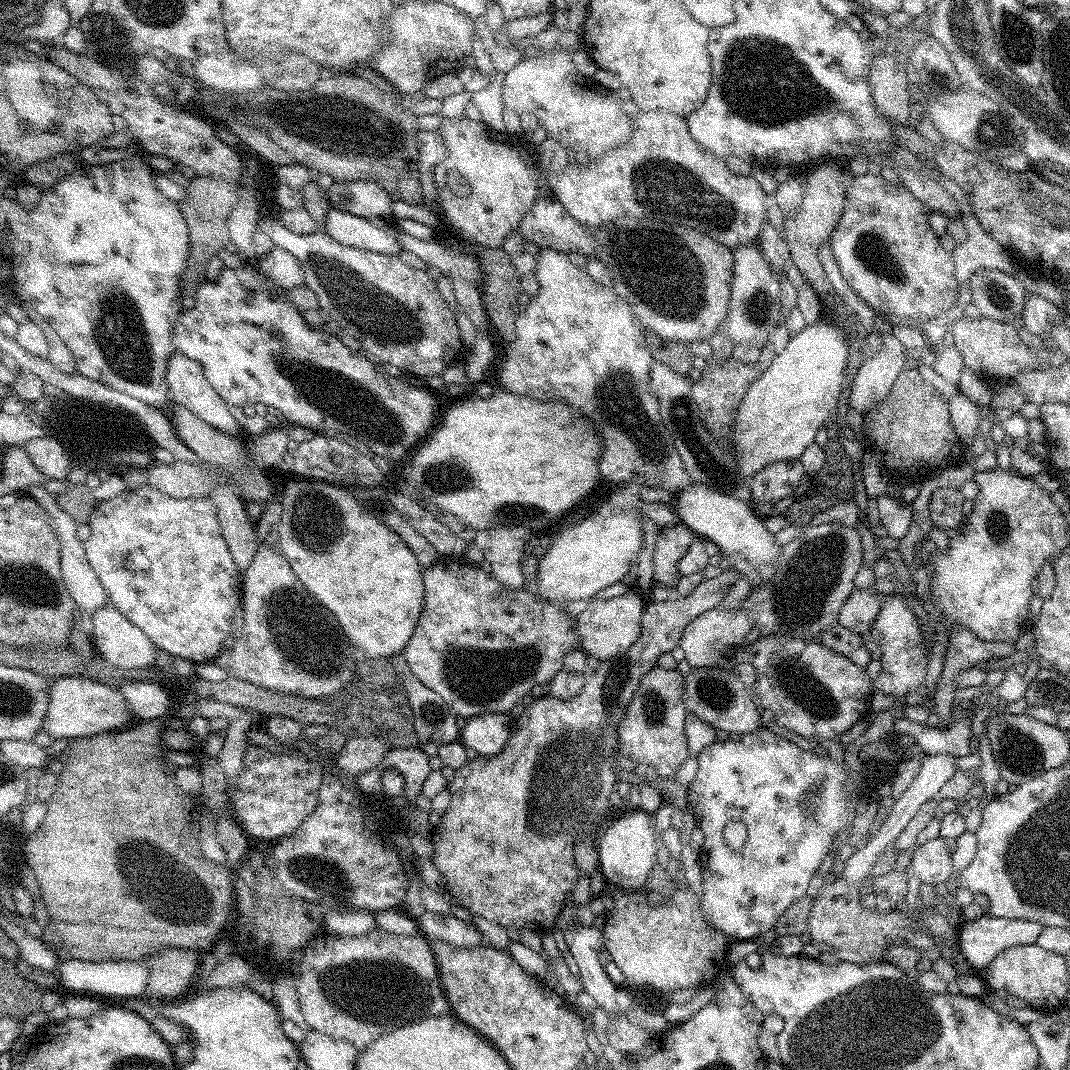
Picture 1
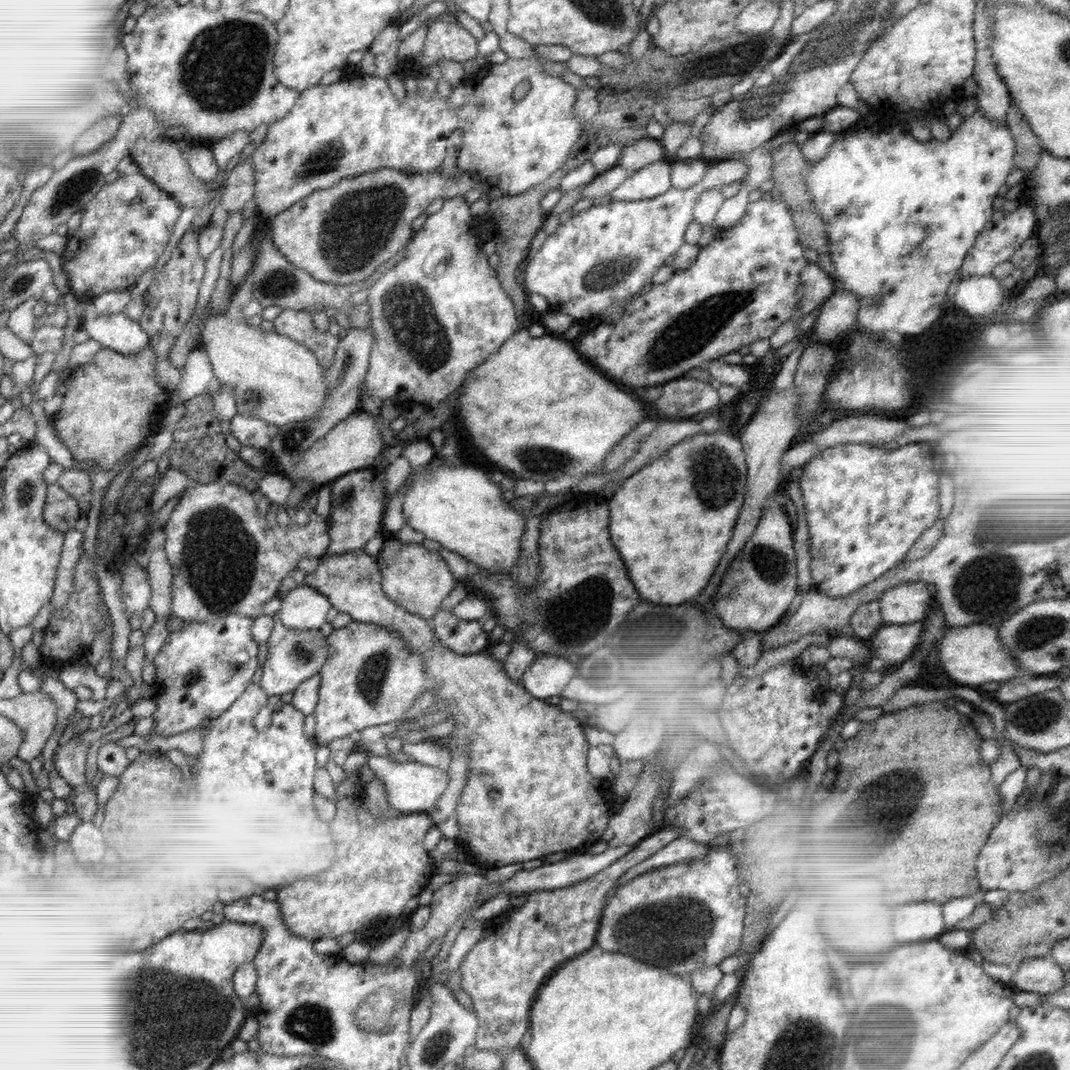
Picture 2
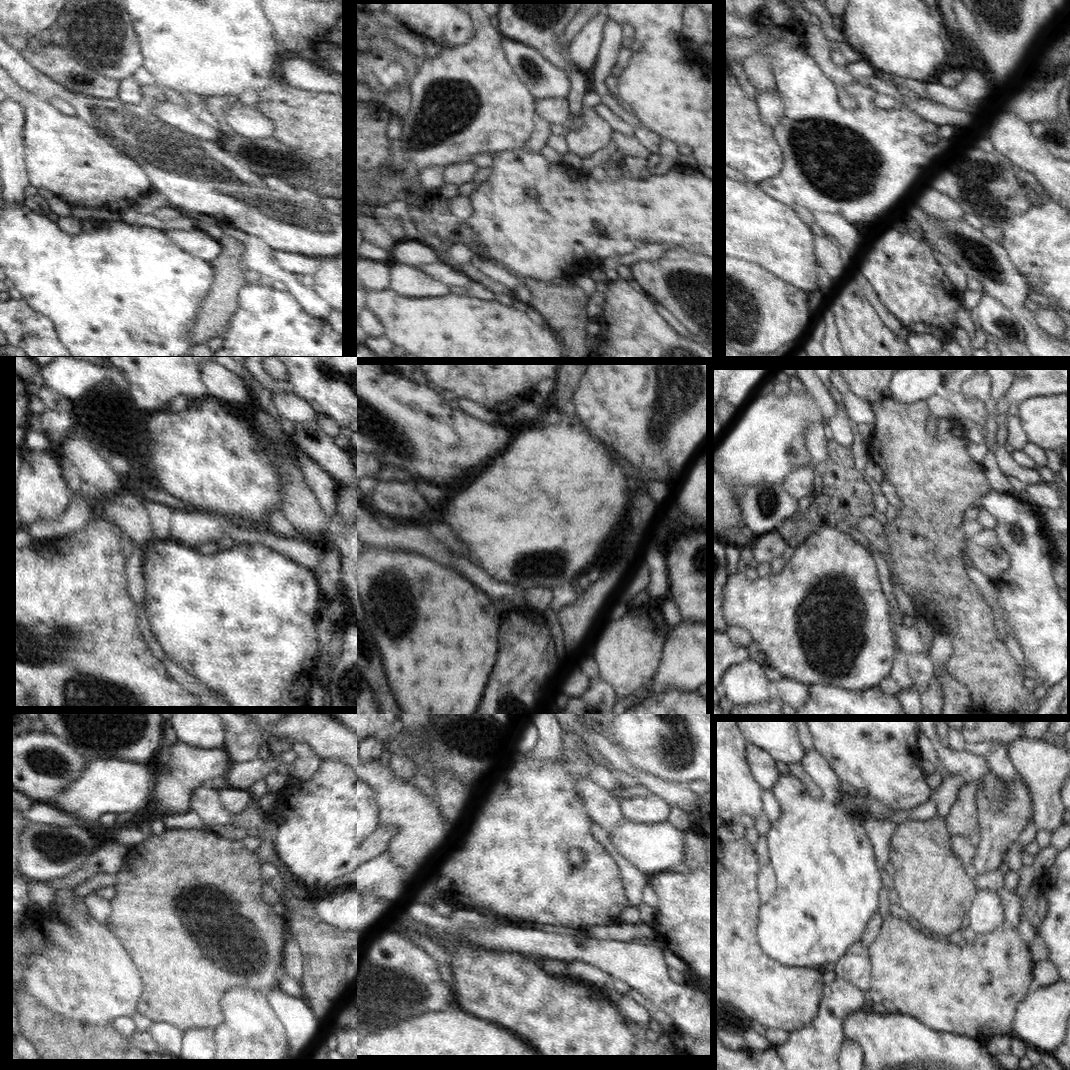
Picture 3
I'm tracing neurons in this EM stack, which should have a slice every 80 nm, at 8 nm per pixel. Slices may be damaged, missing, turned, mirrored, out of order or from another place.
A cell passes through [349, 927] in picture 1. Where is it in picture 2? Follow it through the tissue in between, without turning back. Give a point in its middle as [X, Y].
[680, 850]

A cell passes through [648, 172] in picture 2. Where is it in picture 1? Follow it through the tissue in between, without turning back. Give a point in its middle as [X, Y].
[352, 231]

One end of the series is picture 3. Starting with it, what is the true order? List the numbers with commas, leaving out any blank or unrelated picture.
3, 2, 1

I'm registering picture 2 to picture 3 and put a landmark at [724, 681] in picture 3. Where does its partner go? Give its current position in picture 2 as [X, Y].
[326, 608]

